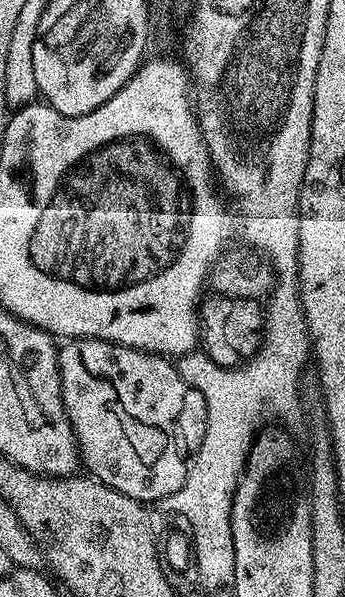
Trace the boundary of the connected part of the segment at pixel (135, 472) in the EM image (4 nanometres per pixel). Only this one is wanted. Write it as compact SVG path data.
M73 338L69 344L60 349L59 359L61 362L61 393L63 394L63 406L67 410L67 418L73 427L73 433L77 435L77 447L79 460L82 465L89 467L88 475L92 479L100 480L109 488L119 490L119 494L127 494L127 498L135 498L142 502L149 500L168 501L171 494L178 492L185 481L187 471L186 457L177 453L177 415L185 408L185 392L187 385L178 374L176 367L166 357L157 356L154 352L141 352L138 348L128 348L122 344L113 344L110 340L90 340L88 338Z

